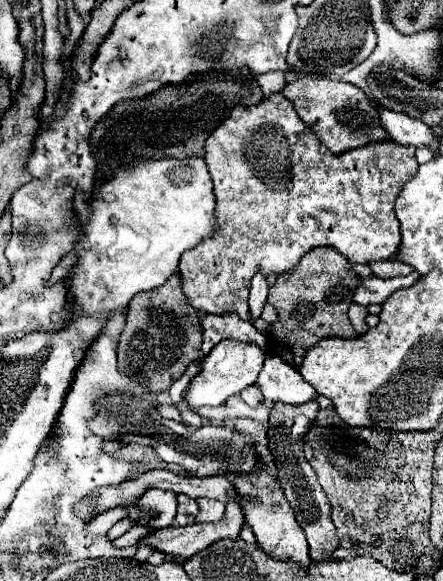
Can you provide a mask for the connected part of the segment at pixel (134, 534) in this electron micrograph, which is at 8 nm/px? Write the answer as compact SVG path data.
M150 525L134 526L114 541L116 547L127 547L138 544L140 540L152 533L155 529Z

